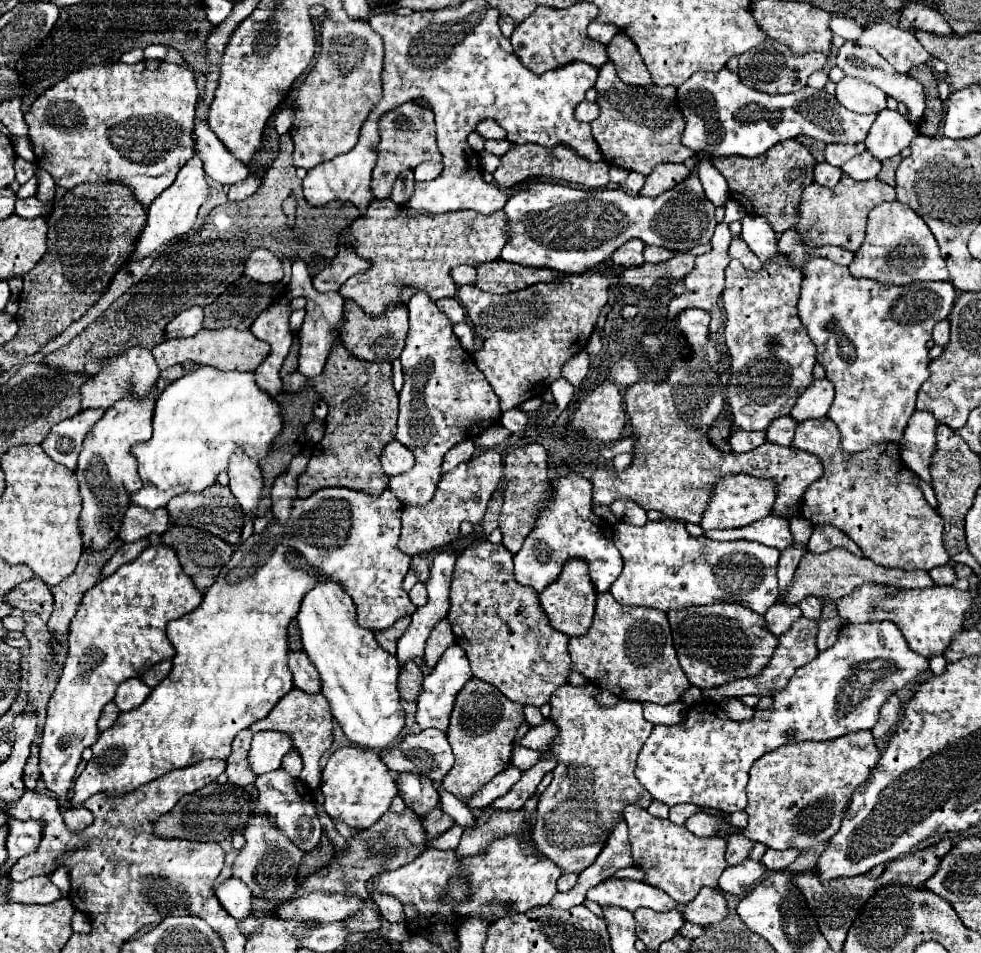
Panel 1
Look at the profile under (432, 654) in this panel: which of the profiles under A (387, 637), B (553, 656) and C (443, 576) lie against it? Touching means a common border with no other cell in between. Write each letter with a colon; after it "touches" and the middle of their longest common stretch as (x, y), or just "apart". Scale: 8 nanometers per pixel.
A: apart
B: touches (451, 629)
C: touches (428, 635)

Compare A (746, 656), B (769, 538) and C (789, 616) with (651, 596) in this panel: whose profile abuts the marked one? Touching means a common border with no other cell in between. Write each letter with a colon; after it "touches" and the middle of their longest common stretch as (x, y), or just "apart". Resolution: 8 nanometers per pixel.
A: touches (718, 602)
B: touches (743, 539)
C: touches (770, 606)

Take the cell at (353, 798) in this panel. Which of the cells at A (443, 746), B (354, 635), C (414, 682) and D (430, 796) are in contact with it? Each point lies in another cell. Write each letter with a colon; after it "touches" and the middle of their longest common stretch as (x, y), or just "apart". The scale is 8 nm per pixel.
A: touches (385, 765)
B: touches (360, 746)
C: apart
D: touches (396, 783)

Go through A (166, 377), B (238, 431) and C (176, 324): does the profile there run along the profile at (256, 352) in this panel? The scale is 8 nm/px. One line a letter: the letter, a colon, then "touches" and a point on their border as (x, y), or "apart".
A: touches (170, 366)
B: touches (223, 370)
C: touches (186, 336)

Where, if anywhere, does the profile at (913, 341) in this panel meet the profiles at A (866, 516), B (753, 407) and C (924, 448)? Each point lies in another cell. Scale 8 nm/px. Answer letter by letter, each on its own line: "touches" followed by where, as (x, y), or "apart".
A: touches (859, 451)
B: touches (799, 297)
C: touches (906, 425)

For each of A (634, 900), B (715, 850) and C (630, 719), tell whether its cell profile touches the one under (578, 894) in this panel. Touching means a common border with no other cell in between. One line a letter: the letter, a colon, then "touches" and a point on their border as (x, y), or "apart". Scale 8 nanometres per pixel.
A: touches (596, 885)
B: touches (629, 841)
C: touches (604, 845)

